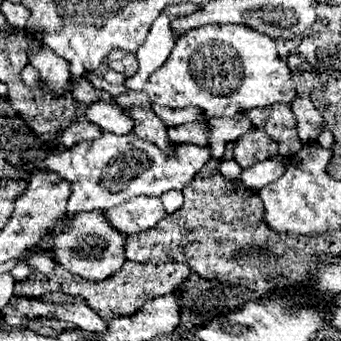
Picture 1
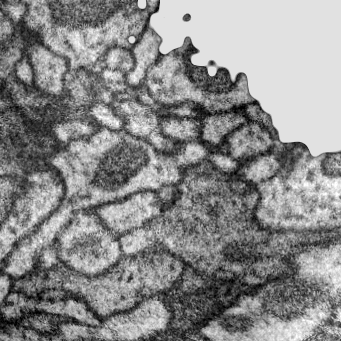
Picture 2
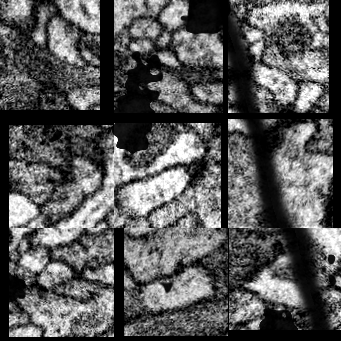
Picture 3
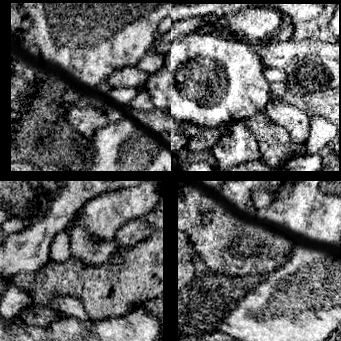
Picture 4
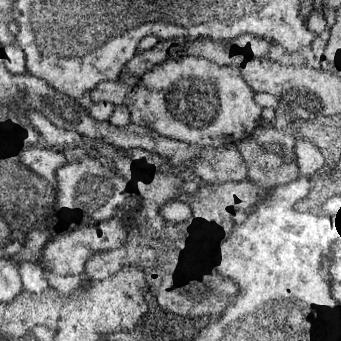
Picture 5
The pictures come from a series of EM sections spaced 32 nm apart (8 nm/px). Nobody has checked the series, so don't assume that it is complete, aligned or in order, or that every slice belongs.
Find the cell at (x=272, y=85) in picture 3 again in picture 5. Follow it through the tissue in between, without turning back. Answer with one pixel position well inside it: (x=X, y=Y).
(x=267, y=133)

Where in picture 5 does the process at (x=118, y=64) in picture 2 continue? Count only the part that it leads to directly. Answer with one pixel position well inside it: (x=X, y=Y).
(x=115, y=93)

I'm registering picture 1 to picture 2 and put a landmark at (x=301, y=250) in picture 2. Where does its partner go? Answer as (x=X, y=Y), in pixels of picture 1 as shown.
(x=305, y=254)

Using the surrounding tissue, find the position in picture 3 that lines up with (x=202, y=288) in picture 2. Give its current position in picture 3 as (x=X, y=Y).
(x=245, y=242)

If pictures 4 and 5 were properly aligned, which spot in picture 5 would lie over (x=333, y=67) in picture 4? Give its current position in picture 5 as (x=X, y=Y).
(x=325, y=94)

